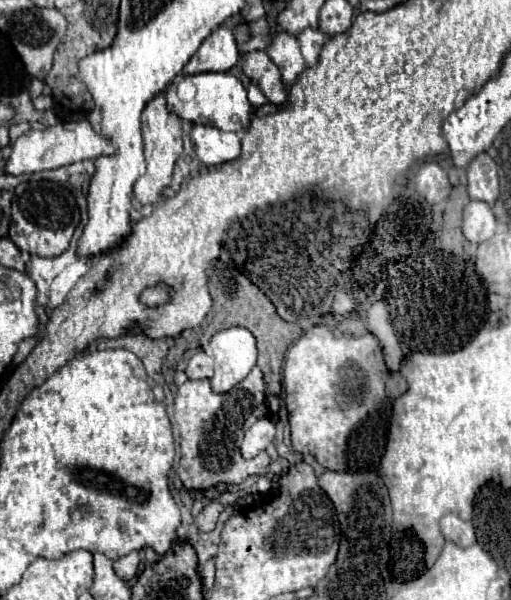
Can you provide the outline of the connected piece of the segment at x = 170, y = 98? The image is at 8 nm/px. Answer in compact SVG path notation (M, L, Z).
M198 73L198 75L192 75L190 81L196 81L196 95L188 103L182 101L176 93L178 79L166 89L166 101L180 119L186 119L198 125L212 125L222 131L236 131L236 133L246 131L250 127L252 105L248 101L246 87L238 77L234 77L232 73Z

